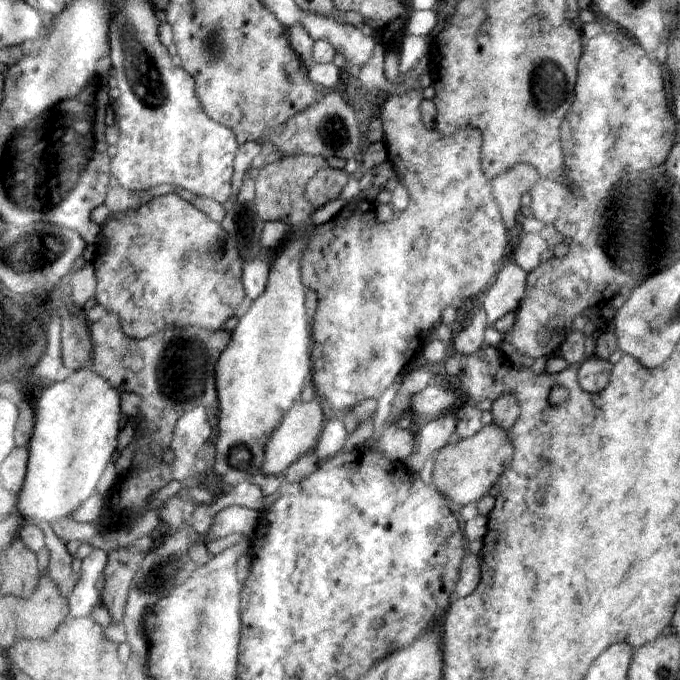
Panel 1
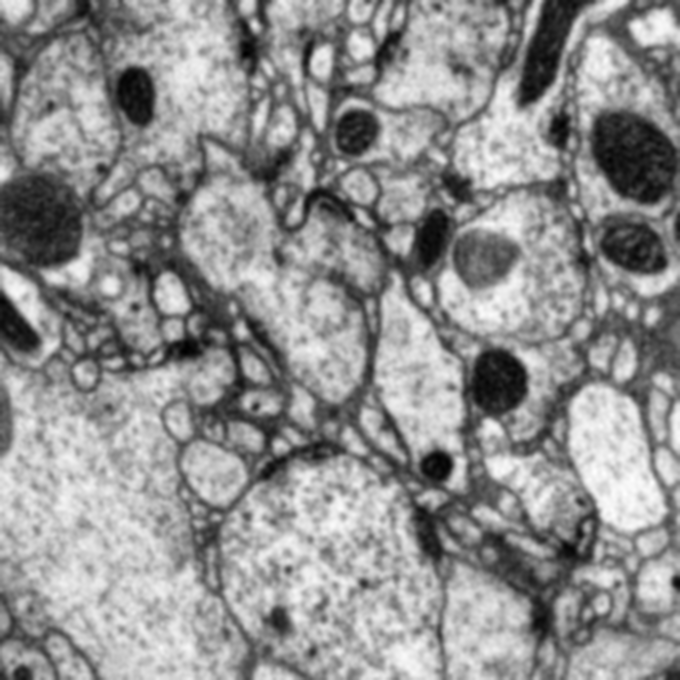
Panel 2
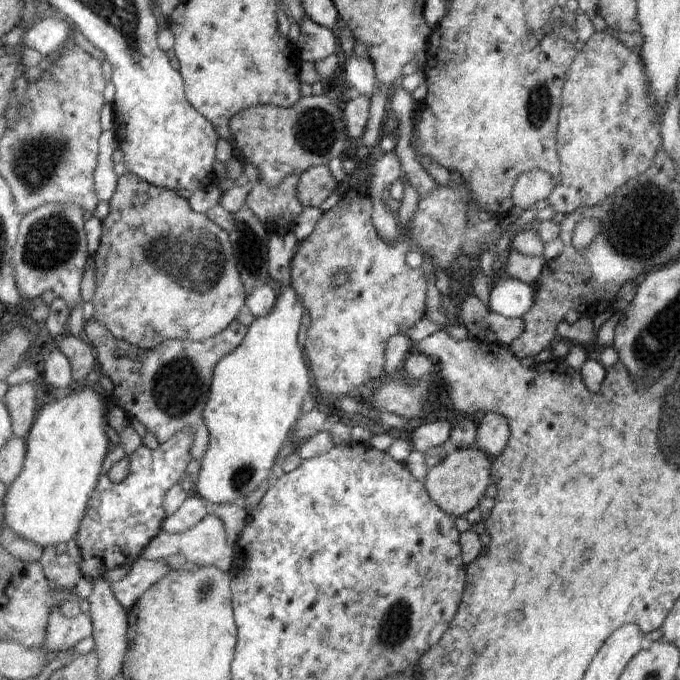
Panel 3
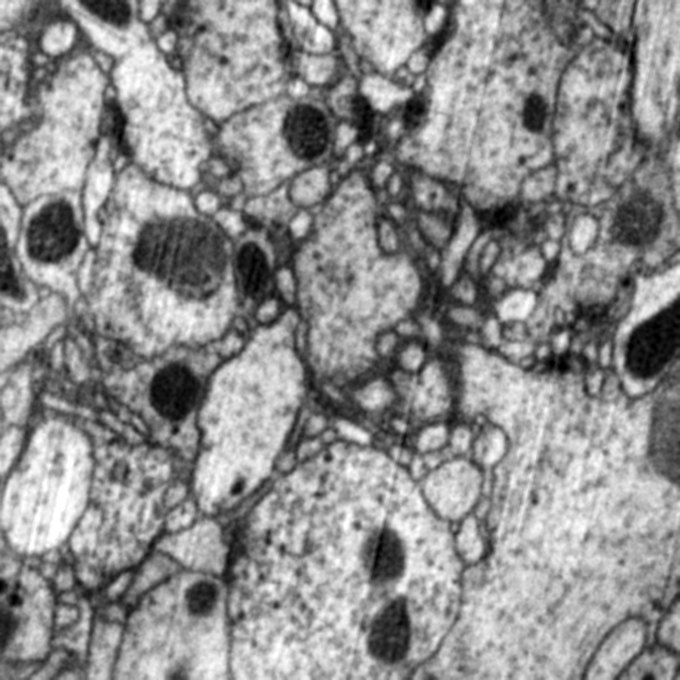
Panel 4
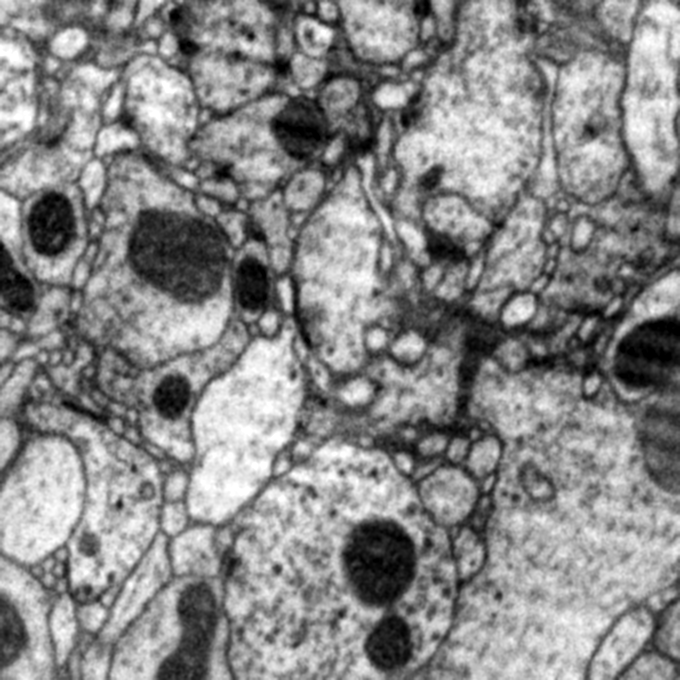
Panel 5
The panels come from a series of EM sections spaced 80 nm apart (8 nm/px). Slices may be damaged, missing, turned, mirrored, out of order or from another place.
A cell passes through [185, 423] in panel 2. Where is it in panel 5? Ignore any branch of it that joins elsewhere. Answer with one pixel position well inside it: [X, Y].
[482, 458]

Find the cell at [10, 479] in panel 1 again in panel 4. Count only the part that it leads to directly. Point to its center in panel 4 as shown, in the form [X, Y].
[12, 442]

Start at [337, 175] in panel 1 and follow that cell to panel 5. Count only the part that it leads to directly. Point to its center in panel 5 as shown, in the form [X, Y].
[304, 191]

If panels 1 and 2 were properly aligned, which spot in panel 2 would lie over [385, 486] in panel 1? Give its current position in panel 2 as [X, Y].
[294, 486]

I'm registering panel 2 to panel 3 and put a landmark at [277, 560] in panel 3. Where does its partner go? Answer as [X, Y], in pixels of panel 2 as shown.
[402, 560]

